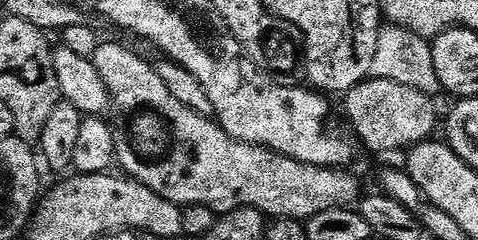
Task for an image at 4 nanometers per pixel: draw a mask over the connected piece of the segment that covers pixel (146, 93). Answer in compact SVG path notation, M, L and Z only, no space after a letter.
M103 41L96 48L92 59L96 72L104 80L113 105L119 106L131 118L130 134L134 139L130 146L119 145L117 165L123 166L125 173L135 178L144 188L152 188L156 196L164 196L172 204L180 207L207 206L221 216L241 206L256 208L270 218L308 219L332 208L350 208L359 201L358 178L346 168L333 166L313 166L295 158L267 150L265 146L253 146L247 142L228 136L213 117L197 114L192 108L184 108L172 92L160 80L157 69L149 66L140 55L118 42Z

